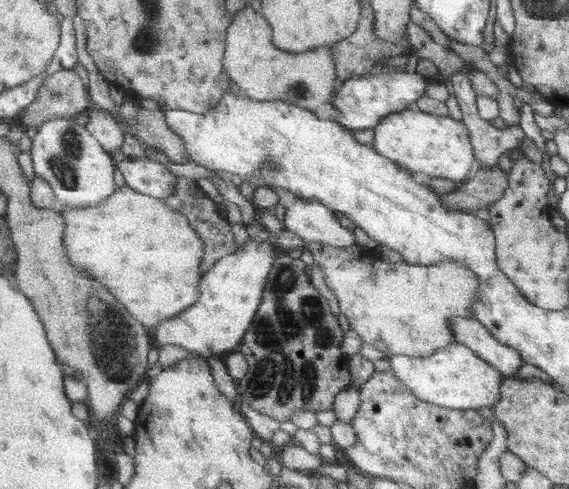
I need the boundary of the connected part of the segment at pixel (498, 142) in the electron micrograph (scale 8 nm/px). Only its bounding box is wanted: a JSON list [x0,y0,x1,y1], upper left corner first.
[447,73,525,166]

